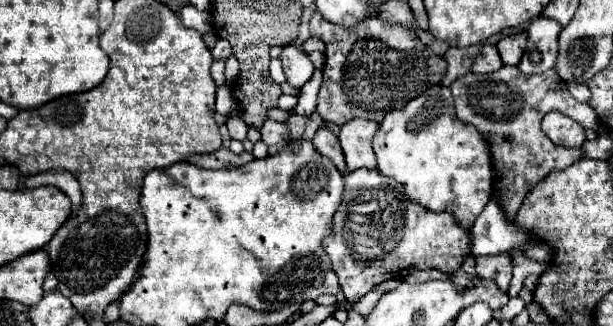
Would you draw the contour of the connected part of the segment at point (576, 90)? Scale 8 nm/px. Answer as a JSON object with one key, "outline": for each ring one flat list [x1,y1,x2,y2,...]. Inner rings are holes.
{"outline":[[568,84,570,88,570,94,580,100,580,102,588,102,590,100,590,88,584,86,584,84]]}

